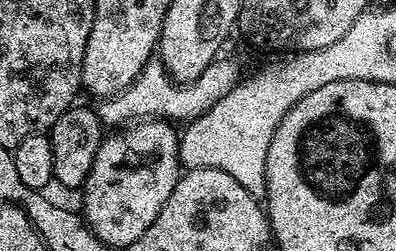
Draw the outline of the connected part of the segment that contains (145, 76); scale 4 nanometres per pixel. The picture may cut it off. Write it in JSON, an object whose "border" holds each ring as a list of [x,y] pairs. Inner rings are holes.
{"border":[[[158,59],[146,63],[144,70],[116,97],[101,100],[98,112],[101,121],[108,127],[124,127],[137,119],[167,119],[172,123],[189,123],[196,117],[202,116],[222,95],[226,95],[236,82],[241,80],[240,65],[236,61],[217,60],[197,81],[181,83],[173,79],[166,71],[166,67]]]}

